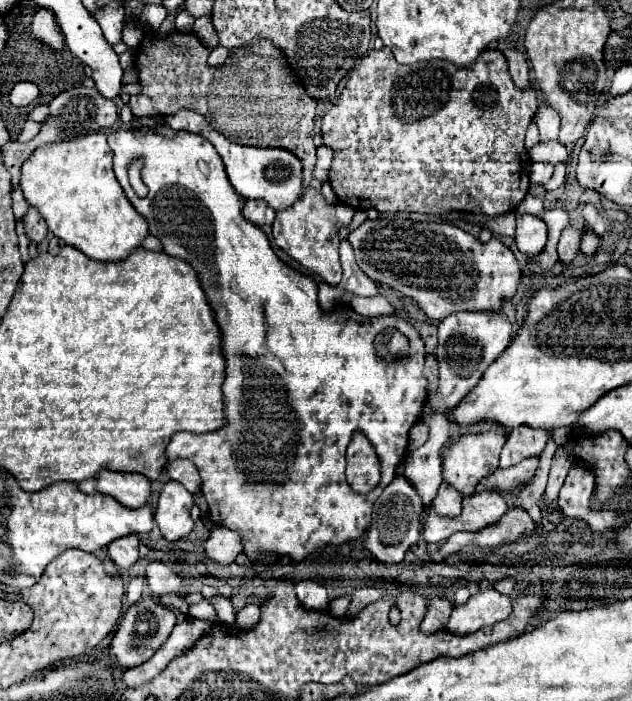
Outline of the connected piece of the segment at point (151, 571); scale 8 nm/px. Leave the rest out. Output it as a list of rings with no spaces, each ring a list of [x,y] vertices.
[[[158,562],[150,564],[146,567],[145,577],[154,598],[160,598],[160,596],[166,596],[166,594],[174,594],[174,596],[184,598],[186,592],[188,592],[186,580],[182,576],[176,576],[178,584],[174,584],[174,572],[167,564],[158,564]]]

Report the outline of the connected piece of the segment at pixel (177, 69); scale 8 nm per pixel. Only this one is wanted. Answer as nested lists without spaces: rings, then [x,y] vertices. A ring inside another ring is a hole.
[[[172,32],[164,38],[154,38],[154,34],[146,34],[142,40],[134,64],[140,70],[142,92],[130,96],[130,108],[136,118],[140,116],[172,116],[180,110],[194,110],[212,124],[214,130],[222,132],[226,138],[238,144],[252,146],[282,146],[292,150],[298,158],[302,158],[308,170],[316,164],[316,146],[314,146],[314,108],[316,100],[312,100],[300,84],[296,84],[292,72],[286,66],[286,60],[278,48],[274,48],[268,40],[254,40],[240,48],[234,48],[228,60],[220,68],[210,68],[206,64],[208,52],[198,38],[188,32]]]

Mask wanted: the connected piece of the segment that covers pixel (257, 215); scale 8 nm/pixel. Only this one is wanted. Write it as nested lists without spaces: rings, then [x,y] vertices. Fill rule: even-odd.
[[[246,200],[242,214],[246,220],[250,220],[256,226],[272,224],[272,220],[276,218],[276,212],[270,206],[266,206],[262,200]]]

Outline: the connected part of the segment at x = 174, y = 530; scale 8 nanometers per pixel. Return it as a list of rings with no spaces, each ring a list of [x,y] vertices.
[[[166,480],[162,484],[154,520],[166,540],[178,540],[192,530],[194,526],[190,518],[192,506],[194,494],[190,494],[182,484],[174,480]]]

